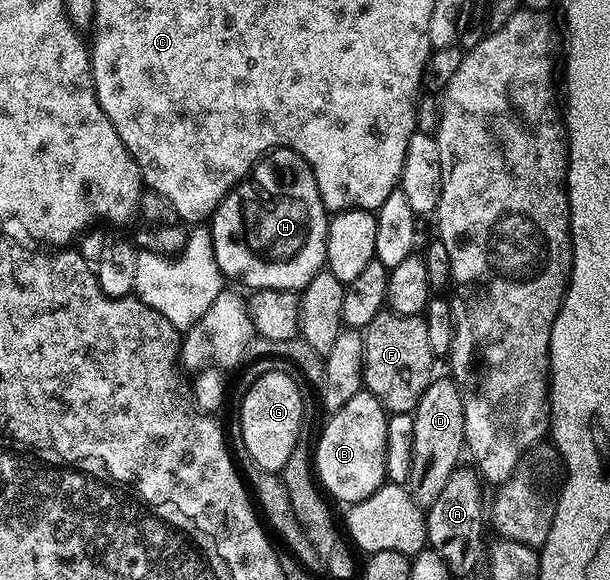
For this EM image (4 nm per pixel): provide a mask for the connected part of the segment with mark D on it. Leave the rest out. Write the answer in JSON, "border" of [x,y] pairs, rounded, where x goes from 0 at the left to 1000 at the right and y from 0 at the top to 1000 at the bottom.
{"border":[[[711,650],[677,709],[677,798],[667,841],[680,864],[693,876],[716,862],[734,822],[754,798],[762,769],[761,697],[743,652]]]}

